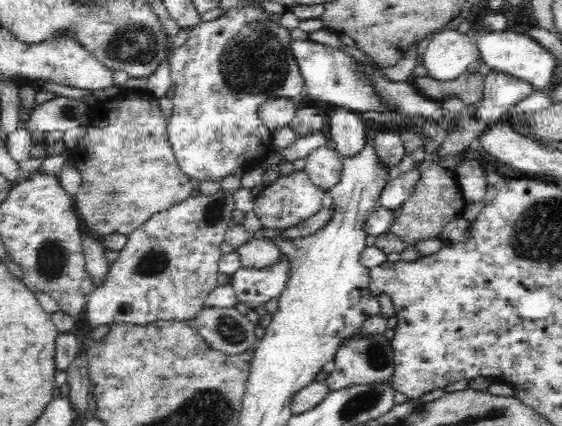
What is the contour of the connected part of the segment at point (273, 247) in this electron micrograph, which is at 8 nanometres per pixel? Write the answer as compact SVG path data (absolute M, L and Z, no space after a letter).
M254 237L236 250L239 252L242 267L247 269L270 268L284 256L277 244L263 238Z

